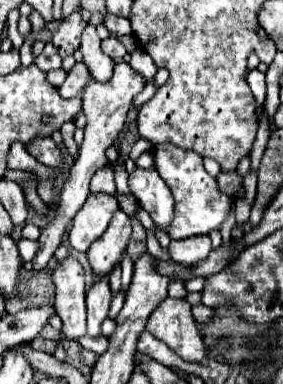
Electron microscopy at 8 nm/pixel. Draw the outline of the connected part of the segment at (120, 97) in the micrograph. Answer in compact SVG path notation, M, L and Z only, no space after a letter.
M118 61L112 81L106 83L98 83L98 81L88 81L82 93L82 113L86 115L86 129L84 129L84 141L80 145L80 153L78 159L70 171L70 179L64 183L62 187L62 195L58 199L58 211L56 217L50 219L50 223L42 229L40 237L38 237L38 251L34 257L34 269L44 269L48 265L48 261L52 259L52 253L56 251L56 247L62 243L62 235L66 231L66 225L74 219L76 211L84 205L88 193L90 193L90 179L92 175L106 163L106 155L104 151L114 145L114 141L120 137L122 129L124 129L124 121L128 117L128 111L132 107L134 97L146 87L146 81L140 73L136 73L126 61Z

